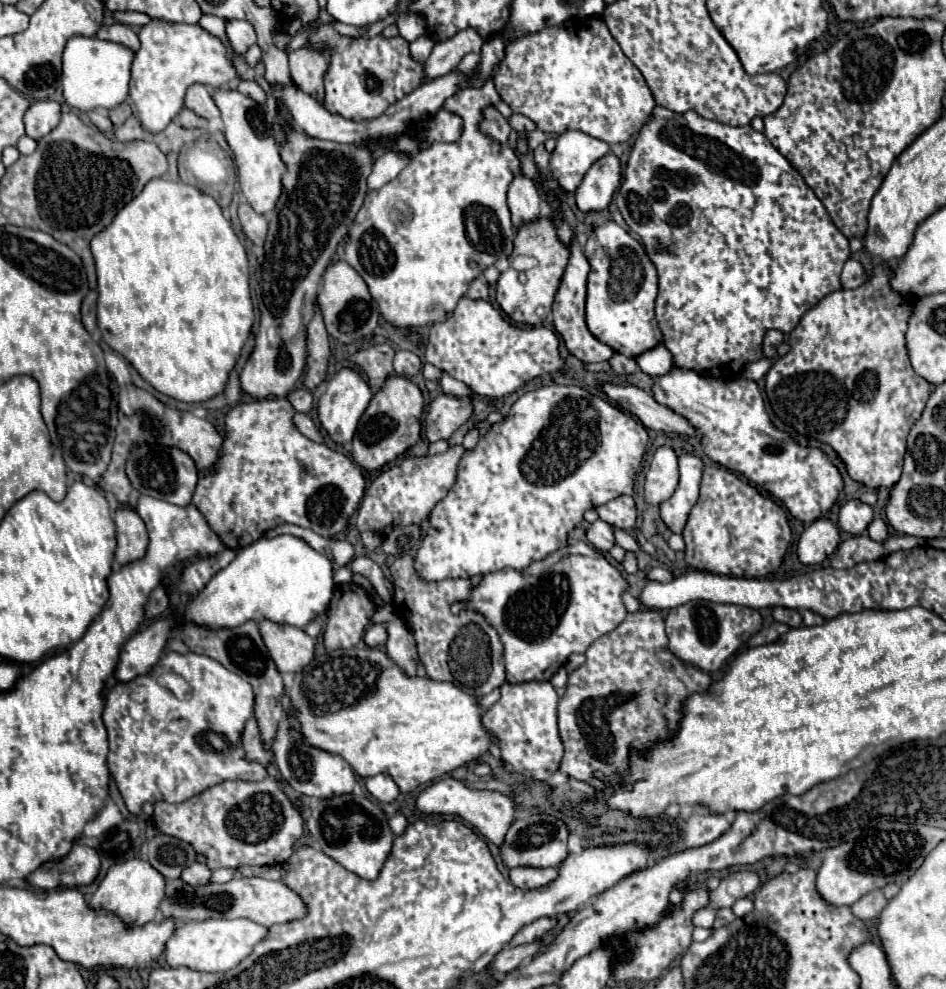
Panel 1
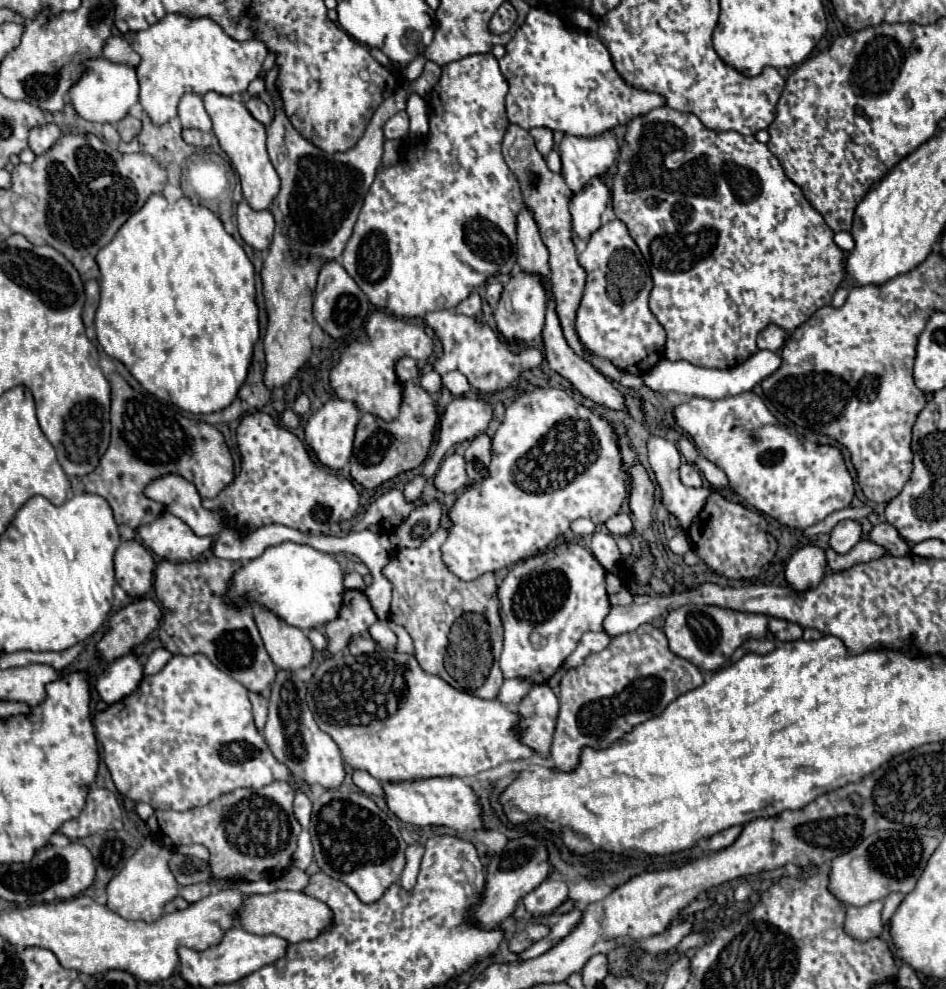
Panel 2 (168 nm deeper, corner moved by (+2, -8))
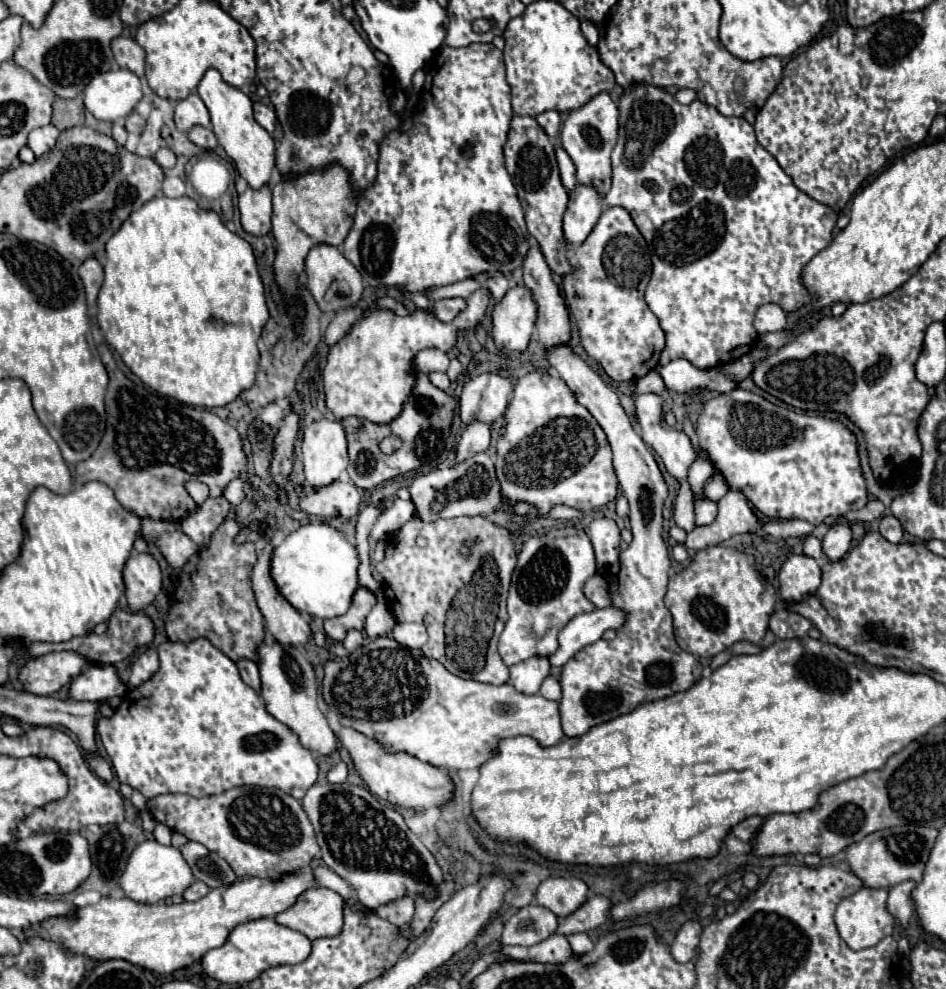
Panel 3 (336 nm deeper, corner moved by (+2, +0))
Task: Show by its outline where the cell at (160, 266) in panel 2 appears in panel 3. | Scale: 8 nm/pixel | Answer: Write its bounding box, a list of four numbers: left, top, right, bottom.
[98,197,268,407]

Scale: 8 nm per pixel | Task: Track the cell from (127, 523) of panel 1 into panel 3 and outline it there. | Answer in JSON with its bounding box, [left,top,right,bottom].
[124,553,162,611]

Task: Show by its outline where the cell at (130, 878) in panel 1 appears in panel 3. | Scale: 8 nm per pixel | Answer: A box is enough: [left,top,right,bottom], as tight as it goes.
[120,839,194,905]

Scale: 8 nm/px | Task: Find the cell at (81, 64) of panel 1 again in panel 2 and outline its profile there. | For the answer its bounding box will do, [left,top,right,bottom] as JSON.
[70,57,138,123]

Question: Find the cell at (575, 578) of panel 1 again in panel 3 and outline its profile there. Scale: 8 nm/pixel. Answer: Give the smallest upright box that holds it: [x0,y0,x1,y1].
[498,529,596,667]

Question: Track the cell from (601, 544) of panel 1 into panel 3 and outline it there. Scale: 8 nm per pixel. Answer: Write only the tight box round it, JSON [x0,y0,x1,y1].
[588,517,620,571]

